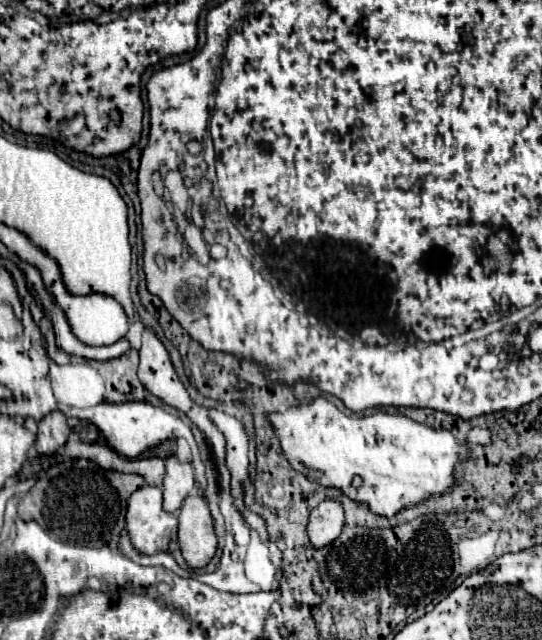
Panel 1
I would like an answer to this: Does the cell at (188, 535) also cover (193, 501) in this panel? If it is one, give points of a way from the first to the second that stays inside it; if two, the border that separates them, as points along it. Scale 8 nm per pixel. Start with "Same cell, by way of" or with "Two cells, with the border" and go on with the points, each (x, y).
Same cell, by way of (188, 518)

